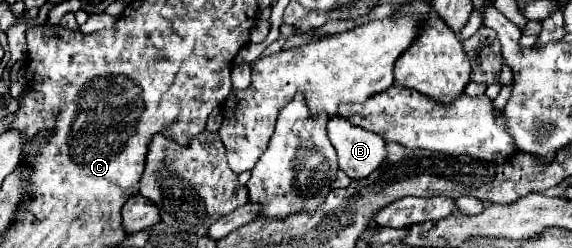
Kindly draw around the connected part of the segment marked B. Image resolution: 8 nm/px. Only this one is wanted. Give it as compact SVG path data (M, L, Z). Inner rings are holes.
M332 117L328 137L338 151L340 169L350 179L366 179L386 163L386 141L366 129L348 125L342 117Z

